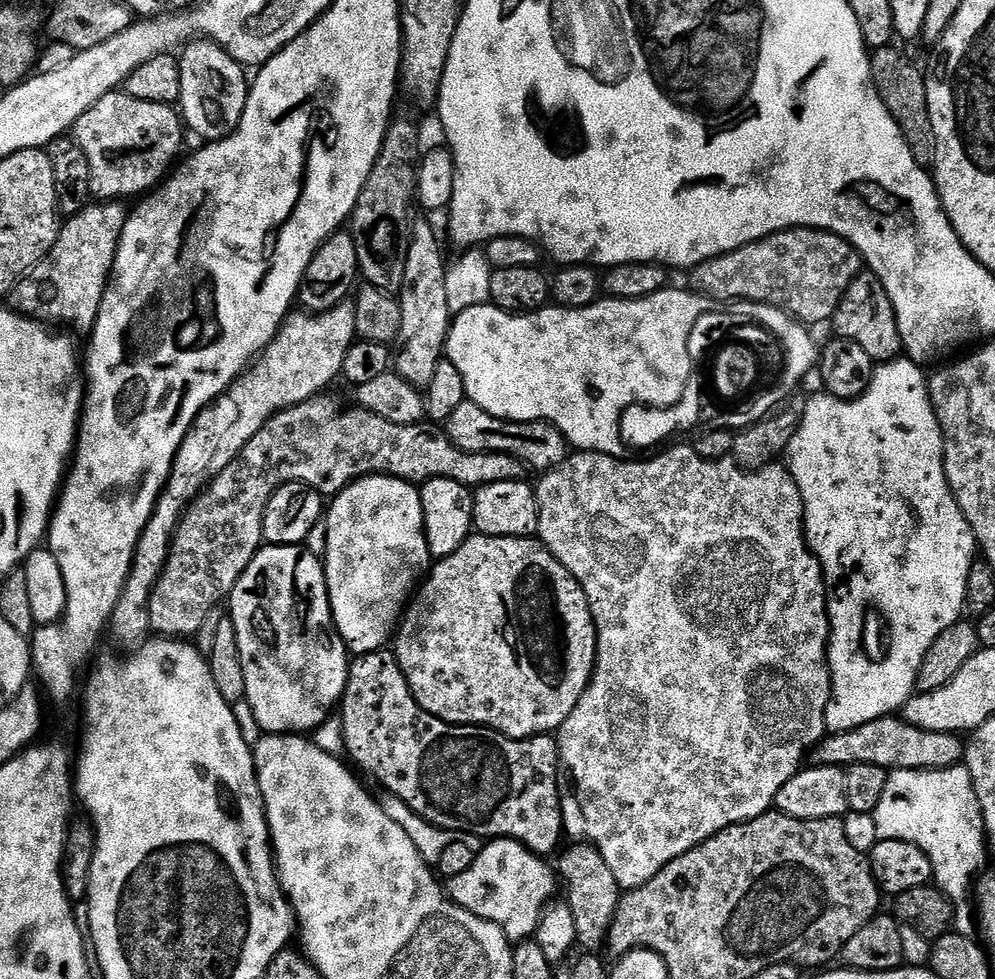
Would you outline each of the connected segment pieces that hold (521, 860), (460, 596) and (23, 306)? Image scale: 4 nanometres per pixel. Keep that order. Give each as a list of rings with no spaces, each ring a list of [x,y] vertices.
[[[492,838],[476,853],[474,866],[466,874],[447,881],[446,891],[458,906],[470,910],[483,920],[494,922],[512,942],[524,942],[535,937],[540,917],[544,915],[558,888],[558,876],[547,859],[530,851],[517,840]]]
[[[473,534],[462,546],[458,546],[458,550],[454,550],[454,554],[449,556],[441,556],[431,565],[430,571],[427,573],[426,579],[419,585],[418,591],[413,595],[410,601],[410,607],[405,611],[399,625],[398,631],[394,636],[394,655],[398,666],[402,670],[402,674],[406,678],[406,682],[410,686],[410,690],[414,694],[414,698],[427,710],[430,714],[434,714],[439,720],[444,720],[448,724],[475,724],[486,728],[492,728],[495,732],[500,732],[504,736],[508,736],[511,740],[526,740],[529,736],[543,736],[545,734],[555,733],[566,722],[566,718],[570,718],[570,714],[574,710],[574,706],[578,706],[578,702],[582,698],[582,694],[588,688],[588,683],[592,680],[592,669],[596,666],[596,624],[592,621],[592,611],[588,605],[588,599],[584,593],[584,588],[570,574],[570,570],[566,570],[566,566],[562,566],[562,562],[558,562],[553,558],[548,549],[543,544],[532,538],[523,536],[481,536]]]
[[[92,202],[77,216],[67,217],[63,221],[58,238],[54,246],[39,260],[28,275],[12,290],[10,304],[21,316],[31,316],[49,326],[56,324],[73,324],[76,328],[91,330],[102,306],[102,298],[108,289],[108,282],[112,279],[112,267],[118,254],[118,246],[122,238],[122,230],[127,222],[129,213],[124,212],[125,205],[120,202]]]

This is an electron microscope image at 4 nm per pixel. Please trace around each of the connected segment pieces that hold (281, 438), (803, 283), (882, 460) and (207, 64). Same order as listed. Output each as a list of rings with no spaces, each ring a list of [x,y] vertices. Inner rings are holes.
[[[319,394],[293,408],[281,407],[275,416],[257,428],[254,438],[244,443],[226,470],[217,472],[207,489],[189,504],[172,540],[172,553],[168,555],[166,566],[148,603],[153,633],[164,638],[195,637],[213,615],[212,611],[231,597],[238,578],[242,578],[246,566],[250,566],[265,543],[264,511],[270,498],[283,484],[311,484],[317,492],[332,498],[362,476],[398,476],[409,482],[450,478],[473,490],[490,482],[525,479],[526,465],[517,456],[505,452],[464,452],[453,440],[448,439],[443,427],[428,422],[395,424],[359,406],[351,406],[345,412],[340,412],[335,398],[328,395]]]
[[[787,228],[785,232],[775,232],[753,244],[742,246],[733,252],[710,258],[691,269],[691,287],[699,295],[713,302],[739,302],[749,300],[752,304],[769,304],[781,308],[794,320],[805,326],[831,321],[838,310],[850,282],[862,271],[862,257],[849,240],[843,240],[832,232],[814,228]]]
[[[897,358],[881,364],[873,371],[872,381],[866,392],[856,400],[839,400],[836,396],[819,394],[808,405],[803,405],[800,425],[786,453],[786,467],[794,478],[804,503],[804,535],[808,538],[808,547],[820,560],[820,569],[824,572],[824,584],[828,588],[828,669],[832,675],[832,703],[826,710],[826,729],[829,733],[849,732],[862,727],[866,722],[878,720],[882,716],[899,713],[916,692],[918,670],[922,658],[934,646],[938,634],[950,626],[961,623],[966,612],[966,582],[974,557],[978,552],[976,535],[972,533],[970,522],[962,514],[958,502],[948,485],[944,469],[944,439],[934,414],[934,406],[928,393],[928,376],[925,369],[910,358]],[[877,612],[880,617],[873,622],[872,628],[880,634],[873,636],[872,648],[864,644],[864,631],[868,628],[868,615]]]
[[[207,38],[191,41],[179,53],[178,59],[182,74],[178,108],[185,125],[191,131],[193,128],[198,135],[205,136],[205,141],[226,139],[239,128],[242,114],[246,110],[250,80],[244,77],[245,69],[229,52]]]

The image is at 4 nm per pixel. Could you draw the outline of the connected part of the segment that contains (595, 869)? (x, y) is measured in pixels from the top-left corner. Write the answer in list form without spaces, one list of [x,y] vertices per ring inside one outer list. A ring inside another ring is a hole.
[[[579,843],[570,845],[568,849],[565,847],[559,853],[561,856],[558,872],[562,877],[563,887],[564,884],[568,887],[566,903],[574,914],[574,930],[577,941],[588,947],[585,949],[600,950],[600,947],[602,949],[605,947],[608,932],[612,928],[614,916],[620,905],[622,889],[614,878],[614,870],[610,870],[610,866],[606,866],[606,858],[602,858],[600,851],[593,848],[591,843]]]

